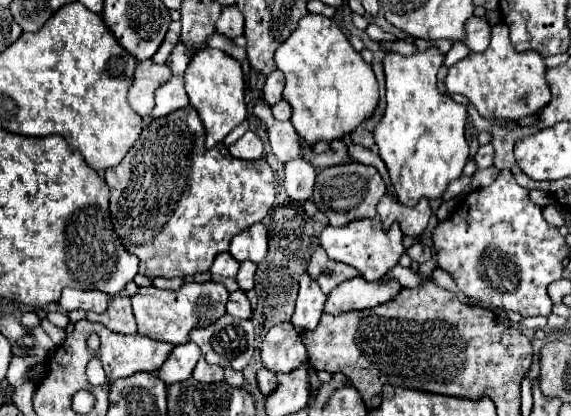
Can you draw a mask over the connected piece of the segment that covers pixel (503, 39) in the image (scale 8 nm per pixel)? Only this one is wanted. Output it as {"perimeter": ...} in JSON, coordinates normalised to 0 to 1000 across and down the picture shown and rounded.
{"perimeter":[[[877,53],[863,63],[860,106],[842,130],[821,130],[807,149],[786,163],[783,221],[807,226],[835,260],[846,284],[909,288],[937,279],[965,236],[961,202],[954,192],[958,159],[944,130],[902,125],[891,96],[891,67]]]}

